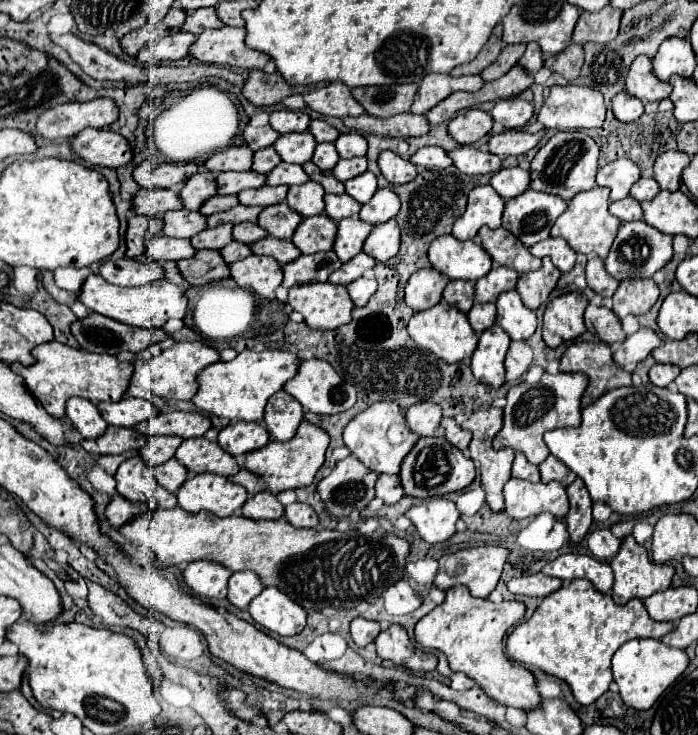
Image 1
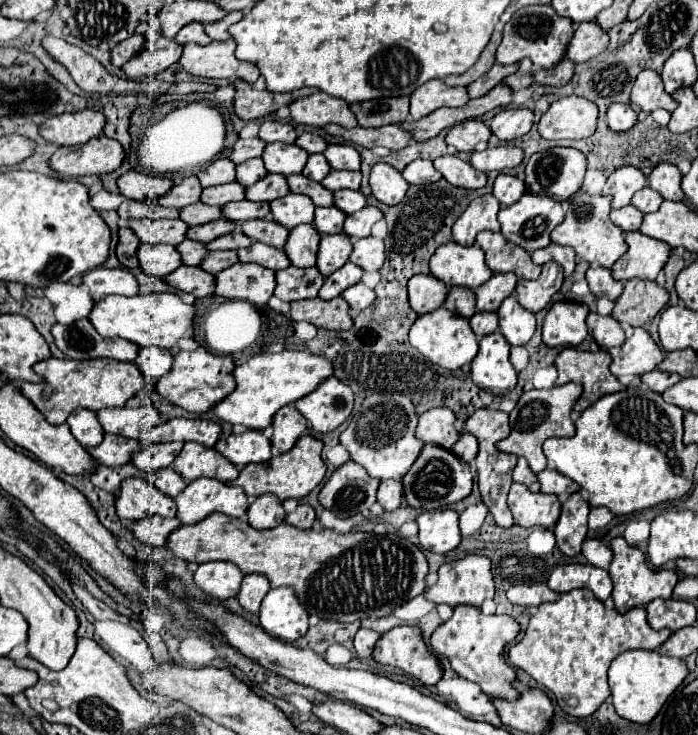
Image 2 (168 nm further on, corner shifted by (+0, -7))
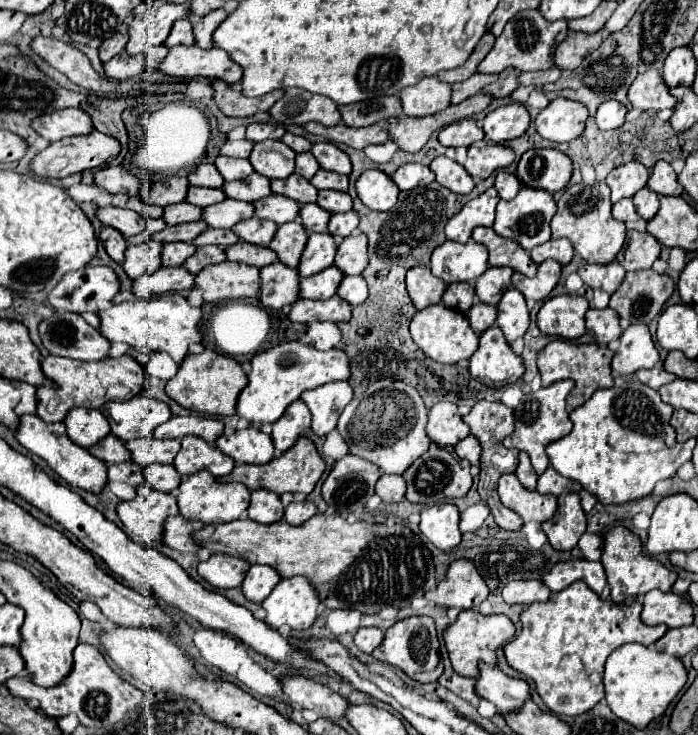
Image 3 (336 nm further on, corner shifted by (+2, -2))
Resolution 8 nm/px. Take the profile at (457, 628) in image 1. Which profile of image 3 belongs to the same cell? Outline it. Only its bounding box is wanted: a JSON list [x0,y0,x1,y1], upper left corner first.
[444,610,514,678]

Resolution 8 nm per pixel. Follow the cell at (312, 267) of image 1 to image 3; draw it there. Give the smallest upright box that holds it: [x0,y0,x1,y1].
[260,262,298,310]

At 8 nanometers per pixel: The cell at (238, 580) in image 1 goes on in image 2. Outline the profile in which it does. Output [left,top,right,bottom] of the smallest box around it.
[238,573,270,613]

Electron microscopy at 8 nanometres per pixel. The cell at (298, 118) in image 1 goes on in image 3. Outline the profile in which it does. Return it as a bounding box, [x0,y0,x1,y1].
[246,122,286,144]

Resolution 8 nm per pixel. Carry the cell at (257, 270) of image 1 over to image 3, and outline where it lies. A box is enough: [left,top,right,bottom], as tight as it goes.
[194,262,260,304]

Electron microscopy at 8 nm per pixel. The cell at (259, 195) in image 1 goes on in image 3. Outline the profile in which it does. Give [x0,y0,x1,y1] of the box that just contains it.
[202,198,254,228]

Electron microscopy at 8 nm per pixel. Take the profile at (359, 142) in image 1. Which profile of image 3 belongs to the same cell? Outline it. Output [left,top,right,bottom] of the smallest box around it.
[310,142,352,174]

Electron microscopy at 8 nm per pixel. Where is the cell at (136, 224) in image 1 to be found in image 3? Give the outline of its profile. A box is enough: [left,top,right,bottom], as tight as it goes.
[100,226,126,262]

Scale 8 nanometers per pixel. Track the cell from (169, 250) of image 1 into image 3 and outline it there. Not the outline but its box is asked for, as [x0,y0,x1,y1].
[122,242,162,280]

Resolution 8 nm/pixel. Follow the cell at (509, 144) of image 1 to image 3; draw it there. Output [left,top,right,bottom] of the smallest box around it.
[464,144,514,180]

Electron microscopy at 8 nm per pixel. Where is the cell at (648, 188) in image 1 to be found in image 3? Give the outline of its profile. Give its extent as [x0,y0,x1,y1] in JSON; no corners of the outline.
[634,188,660,222]

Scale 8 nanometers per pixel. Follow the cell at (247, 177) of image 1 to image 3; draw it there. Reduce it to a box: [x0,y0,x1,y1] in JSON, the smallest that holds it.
[186,186,226,208]

